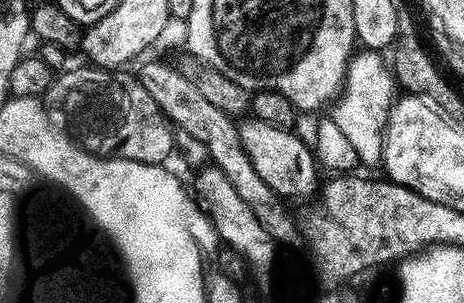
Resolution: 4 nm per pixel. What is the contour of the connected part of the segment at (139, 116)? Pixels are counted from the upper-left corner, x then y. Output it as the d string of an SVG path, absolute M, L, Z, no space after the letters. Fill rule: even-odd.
M88 67L89 69L70 68L62 72L54 80L47 97L50 102L58 101L65 117L81 132L79 144L82 149L99 157L122 157L127 160L135 160L139 163L159 165L168 162L169 156L175 153L175 129L168 117L151 99L147 87L129 71L114 71L100 67Z

